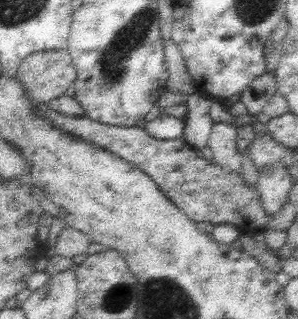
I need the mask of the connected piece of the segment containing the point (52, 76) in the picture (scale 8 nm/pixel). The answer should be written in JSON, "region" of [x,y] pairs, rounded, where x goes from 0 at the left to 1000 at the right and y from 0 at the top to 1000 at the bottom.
{"region":[[[225,154],[114,163],[70,191],[54,229],[111,329],[161,323],[235,292],[255,241],[258,226]]]}

